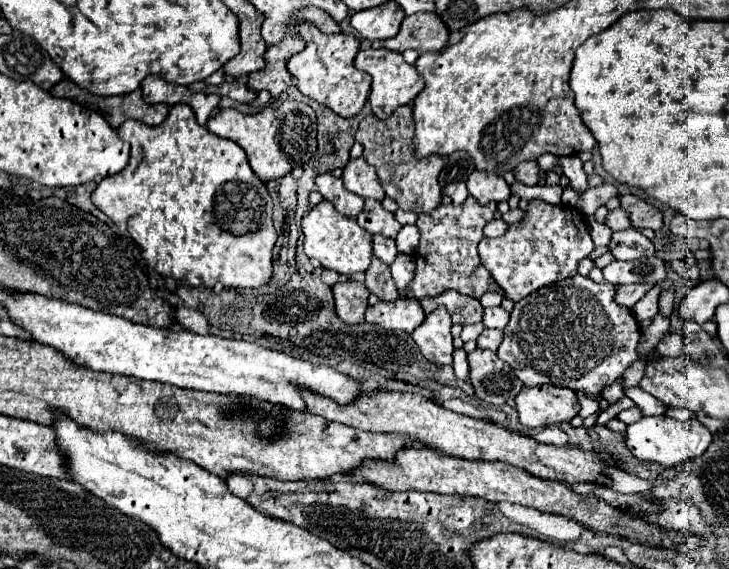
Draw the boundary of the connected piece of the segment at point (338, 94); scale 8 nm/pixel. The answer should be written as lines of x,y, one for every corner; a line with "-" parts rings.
312,22
300,24
300,36
306,40
306,48
300,54
296,54
292,60
288,58
288,70
296,78
298,90
304,96
310,96
310,98
318,100
320,104
330,106
336,114
340,114
344,118
350,118
350,116
358,114
362,110
362,106
366,104
366,98
368,98
368,92
370,92
370,76
366,72
360,72
354,66
354,56
356,56
358,48
360,48
360,40
356,36
352,36
352,34
342,34
342,32
340,34
324,34

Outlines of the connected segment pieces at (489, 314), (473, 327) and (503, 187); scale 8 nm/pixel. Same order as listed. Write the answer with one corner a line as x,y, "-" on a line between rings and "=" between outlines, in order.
498,306
498,308
484,308
484,326
486,328
504,328
506,324
508,324
508,318
510,318
510,314
502,308
502,306
=
470,324
470,326
464,326
464,328
462,328
460,338
462,338
464,342
476,340
476,338
480,336
480,332
482,332
482,330
484,330
484,326
482,326
482,324
=
472,172
468,178
468,192
480,202
502,202
510,198
510,186
502,176
490,172

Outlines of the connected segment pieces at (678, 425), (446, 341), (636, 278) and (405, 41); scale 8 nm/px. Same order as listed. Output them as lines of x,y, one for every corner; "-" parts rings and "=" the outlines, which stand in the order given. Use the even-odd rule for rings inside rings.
644,416
638,422
630,424
626,430
628,450
642,462
654,462
664,468
676,466
688,458
700,456
712,442
712,436
698,420
678,420
672,416
=
438,306
426,320
412,332
412,338
420,352
434,364
452,364
452,334
450,314
444,306
=
656,256
650,258
640,258
640,260
630,260
630,262
612,262
604,270
604,278
610,284
660,284
666,280
666,268
664,262
=
424,12
424,14
412,14
402,20
400,32
384,40
382,46
394,52
404,52
408,48
414,48
418,52
440,52
450,38
448,26
436,16
436,12

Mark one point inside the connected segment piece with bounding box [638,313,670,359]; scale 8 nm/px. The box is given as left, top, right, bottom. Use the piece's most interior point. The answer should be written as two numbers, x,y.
660,325

